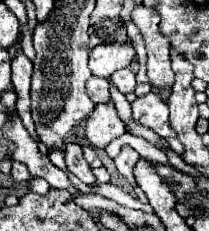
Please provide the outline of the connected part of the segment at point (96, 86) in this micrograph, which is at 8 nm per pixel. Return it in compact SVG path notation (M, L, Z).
M92 76L88 82L86 82L86 90L88 90L88 96L94 104L100 104L100 102L108 102L110 100L110 92L108 92L108 80L106 78L98 78L98 76Z

